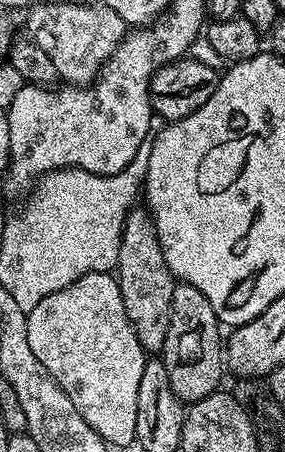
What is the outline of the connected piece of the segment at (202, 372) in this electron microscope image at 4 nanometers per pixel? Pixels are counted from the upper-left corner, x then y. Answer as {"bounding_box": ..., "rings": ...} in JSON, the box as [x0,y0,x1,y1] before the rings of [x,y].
{"bounding_box":[160,282,224,404],"rings":[[[178,282],[172,292],[172,312],[168,320],[168,336],[164,336],[164,348],[160,355],[168,368],[168,382],[184,404],[204,400],[223,385],[224,330],[220,325],[208,296],[192,284]]]}

